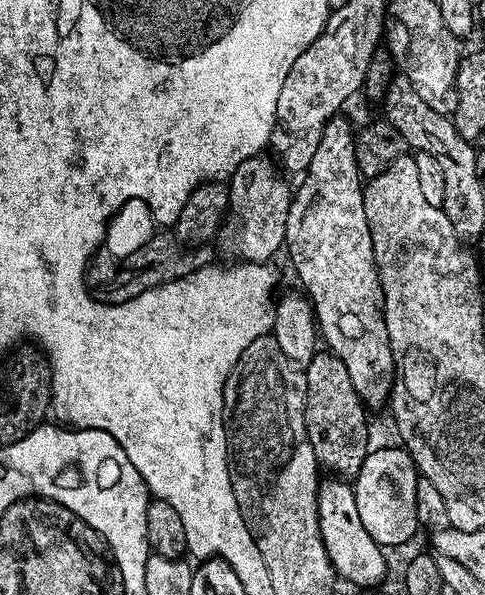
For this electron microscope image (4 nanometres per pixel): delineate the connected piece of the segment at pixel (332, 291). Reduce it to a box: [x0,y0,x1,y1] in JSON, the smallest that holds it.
[284,113,396,409]

